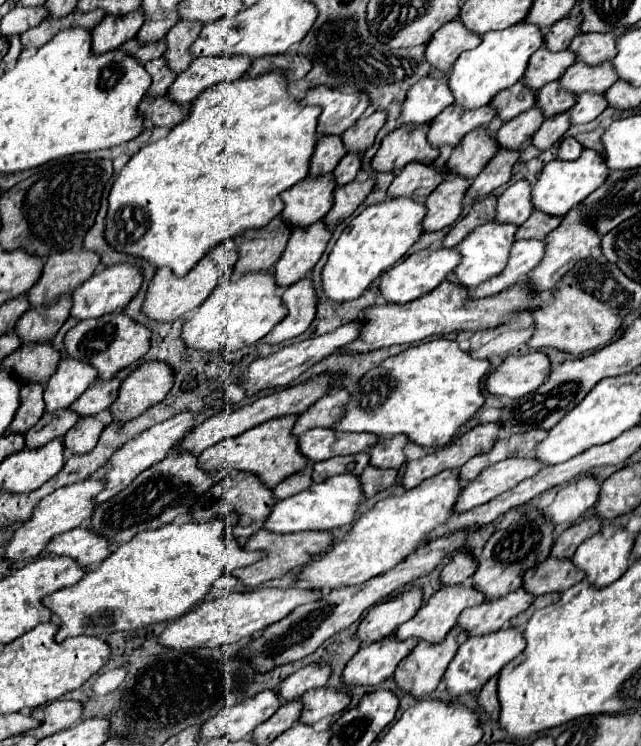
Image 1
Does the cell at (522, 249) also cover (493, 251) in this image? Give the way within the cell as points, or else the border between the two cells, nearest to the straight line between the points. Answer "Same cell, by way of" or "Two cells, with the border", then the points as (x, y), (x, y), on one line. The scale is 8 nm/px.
Two cells, with the border (468, 289), (476, 288), (479, 284), (493, 279), (493, 276), (497, 276), (497, 274), (504, 271), (505, 266), (508, 264), (511, 248), (516, 241)

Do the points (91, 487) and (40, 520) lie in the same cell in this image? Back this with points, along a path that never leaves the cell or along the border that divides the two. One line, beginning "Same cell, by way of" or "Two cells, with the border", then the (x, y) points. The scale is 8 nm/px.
Same cell, by way of (65, 501)

